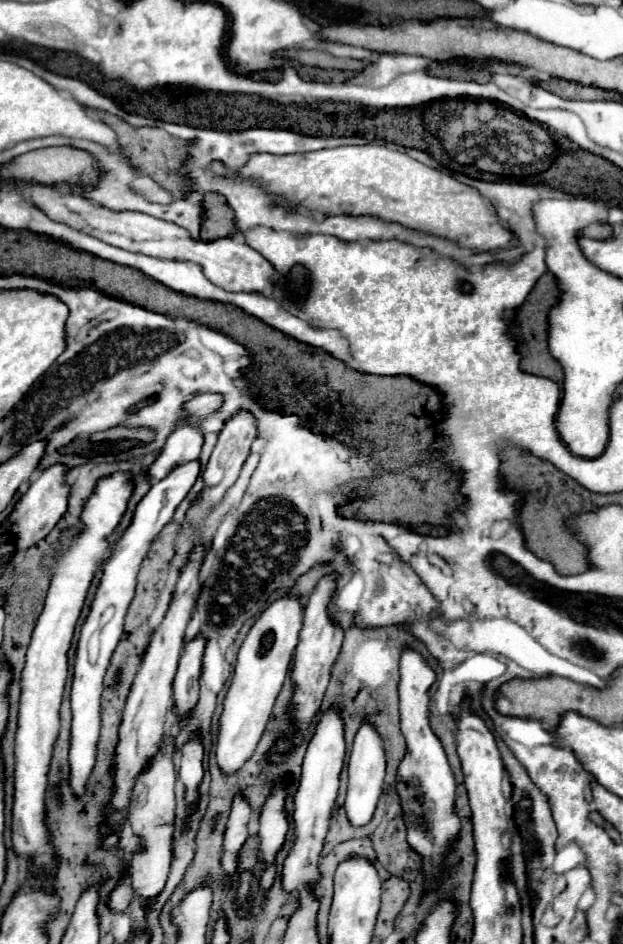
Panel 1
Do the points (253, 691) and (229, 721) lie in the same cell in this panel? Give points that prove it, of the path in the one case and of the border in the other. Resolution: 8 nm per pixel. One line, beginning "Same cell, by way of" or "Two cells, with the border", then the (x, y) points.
Same cell, by way of (243, 705)

